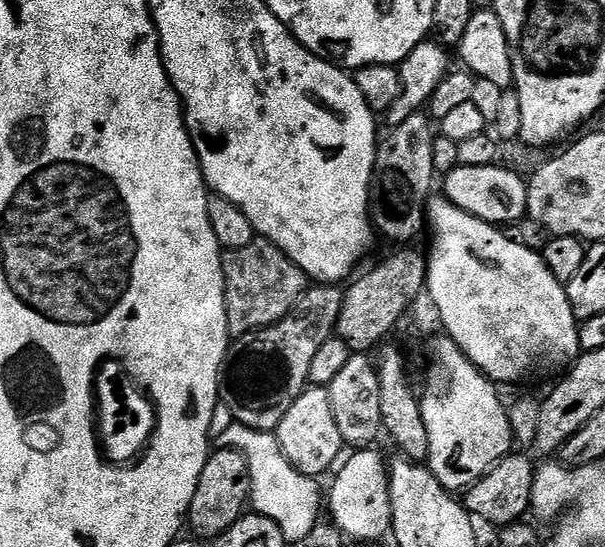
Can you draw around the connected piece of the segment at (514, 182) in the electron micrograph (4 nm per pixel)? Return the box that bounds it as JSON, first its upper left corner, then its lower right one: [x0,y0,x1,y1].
[443,163,528,227]

